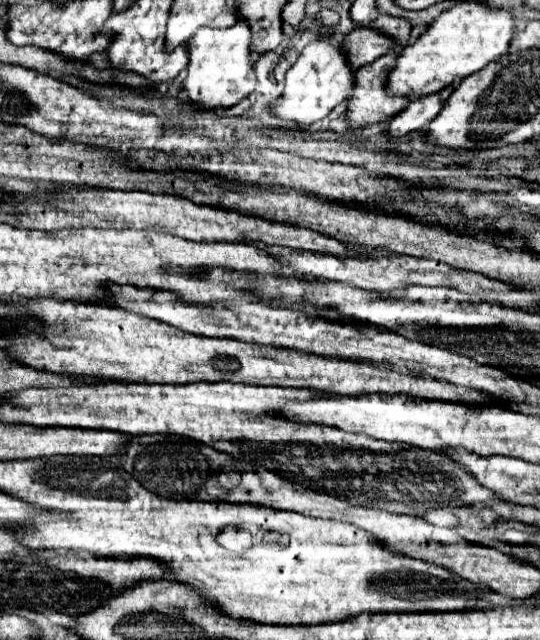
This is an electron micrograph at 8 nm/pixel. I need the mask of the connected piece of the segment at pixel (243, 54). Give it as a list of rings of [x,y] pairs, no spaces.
[[[243,17],[233,27],[227,27],[221,35],[217,35],[215,29],[201,27],[193,39],[189,39],[189,65],[183,81],[189,101],[211,111],[237,105],[257,85],[251,57],[251,25]]]

